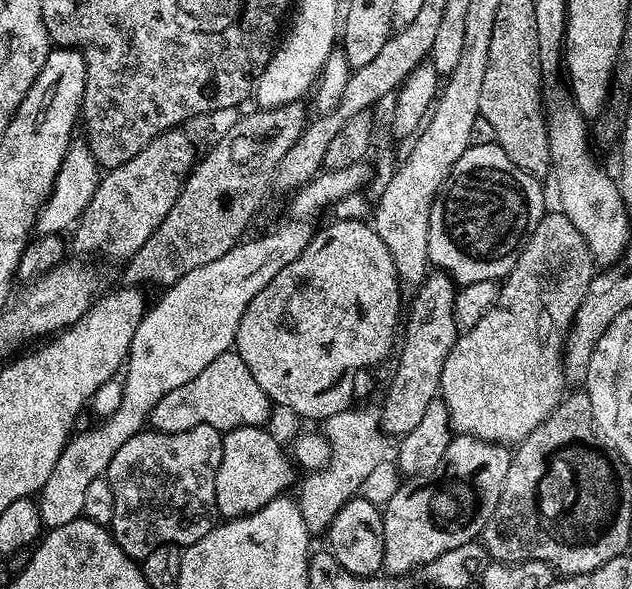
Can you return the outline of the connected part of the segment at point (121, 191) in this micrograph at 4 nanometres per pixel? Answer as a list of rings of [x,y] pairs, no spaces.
[[[169,130],[163,132],[161,136],[151,140],[149,144],[130,162],[126,162],[117,168],[109,168],[99,177],[99,184],[94,190],[93,197],[90,198],[89,204],[79,216],[79,220],[74,225],[72,240],[70,236],[70,248],[77,252],[77,257],[88,258],[84,256],[109,256],[112,260],[127,261],[158,230],[158,222],[170,214],[170,206],[178,198],[180,189],[186,179],[186,173],[193,167],[194,156],[192,160],[192,148],[188,145],[188,140],[183,136],[183,131]]]

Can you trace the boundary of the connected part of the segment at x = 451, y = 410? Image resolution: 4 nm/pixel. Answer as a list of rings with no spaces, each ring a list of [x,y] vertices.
[[[545,211],[540,219],[532,225],[520,251],[516,253],[514,266],[510,269],[507,276],[503,277],[502,283],[498,288],[495,304],[484,313],[484,317],[482,317],[473,328],[469,328],[463,334],[457,335],[456,345],[452,347],[442,366],[438,396],[439,399],[444,401],[444,405],[448,411],[448,422],[452,425],[453,433],[461,436],[477,436],[479,440],[487,440],[489,444],[513,446],[512,444],[518,443],[519,440],[520,443],[527,441],[531,432],[535,430],[543,420],[547,420],[548,415],[558,407],[566,392],[566,389],[564,389],[566,377],[562,365],[564,341],[568,334],[568,327],[572,324],[574,314],[578,310],[578,306],[582,302],[582,298],[590,286],[593,275],[594,261],[592,255],[586,246],[586,242],[582,238],[582,234],[578,234],[578,230],[574,230],[574,222],[570,222],[570,218],[566,218],[566,214],[562,211]]]

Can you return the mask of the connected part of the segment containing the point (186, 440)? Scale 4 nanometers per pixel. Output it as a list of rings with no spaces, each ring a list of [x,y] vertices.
[[[203,424],[181,432],[141,430],[118,446],[118,454],[114,454],[106,471],[110,490],[114,492],[114,518],[110,531],[127,556],[142,562],[158,544],[187,546],[198,542],[214,527],[216,475],[222,462],[223,441],[219,428]]]

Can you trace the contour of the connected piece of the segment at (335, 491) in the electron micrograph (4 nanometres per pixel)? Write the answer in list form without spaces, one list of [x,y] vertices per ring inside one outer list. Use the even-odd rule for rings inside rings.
[[[376,404],[328,415],[321,423],[321,435],[328,442],[331,452],[328,463],[305,475],[307,477],[300,486],[300,494],[296,496],[299,512],[311,535],[327,531],[341,506],[359,493],[362,482],[387,457],[388,440],[380,427],[381,418],[382,406]]]

